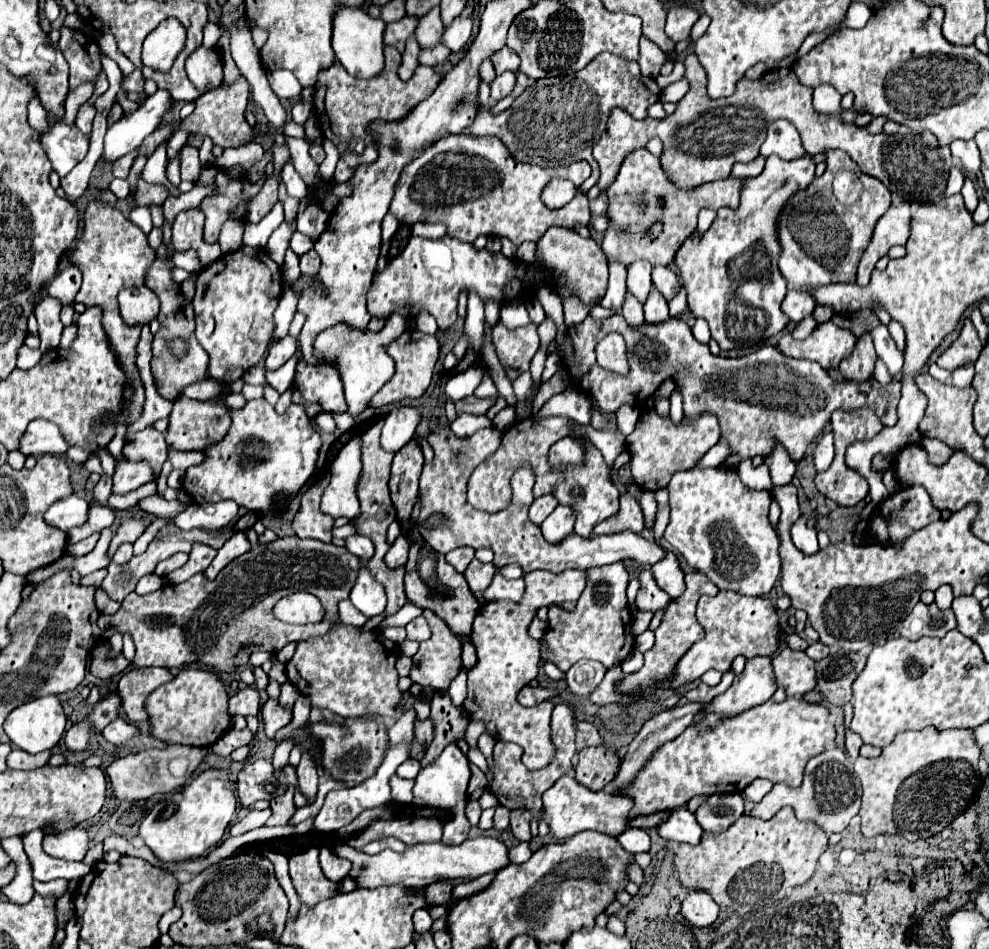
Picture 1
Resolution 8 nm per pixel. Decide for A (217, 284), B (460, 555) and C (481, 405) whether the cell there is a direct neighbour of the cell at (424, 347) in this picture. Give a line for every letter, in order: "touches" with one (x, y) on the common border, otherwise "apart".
A: apart
B: apart
C: apart

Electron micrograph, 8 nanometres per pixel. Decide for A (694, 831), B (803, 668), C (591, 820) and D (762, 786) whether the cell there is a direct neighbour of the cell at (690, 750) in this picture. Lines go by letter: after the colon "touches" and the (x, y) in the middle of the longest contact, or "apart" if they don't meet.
A: touches (678, 807)
B: touches (795, 696)
C: touches (631, 797)
D: touches (758, 778)

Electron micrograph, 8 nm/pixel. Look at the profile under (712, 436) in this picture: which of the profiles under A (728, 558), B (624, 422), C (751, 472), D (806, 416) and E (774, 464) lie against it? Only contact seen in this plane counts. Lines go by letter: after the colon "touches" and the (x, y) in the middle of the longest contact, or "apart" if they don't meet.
A: touches (677, 472)
B: touches (635, 424)
C: apart
D: touches (712, 414)
E: apart

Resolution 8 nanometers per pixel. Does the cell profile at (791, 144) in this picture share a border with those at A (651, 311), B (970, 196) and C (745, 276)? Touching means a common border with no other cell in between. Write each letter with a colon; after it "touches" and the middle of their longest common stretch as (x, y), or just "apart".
A: apart
B: apart
C: touches (784, 159)

